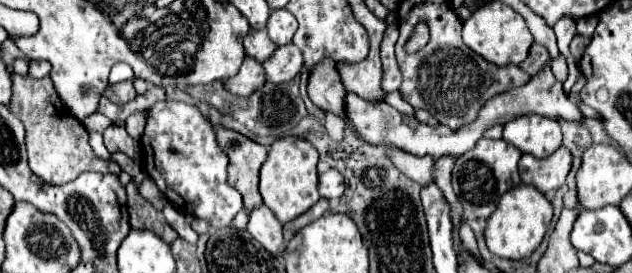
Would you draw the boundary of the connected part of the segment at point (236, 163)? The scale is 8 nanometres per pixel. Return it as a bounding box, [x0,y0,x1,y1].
[215,127,267,211]

